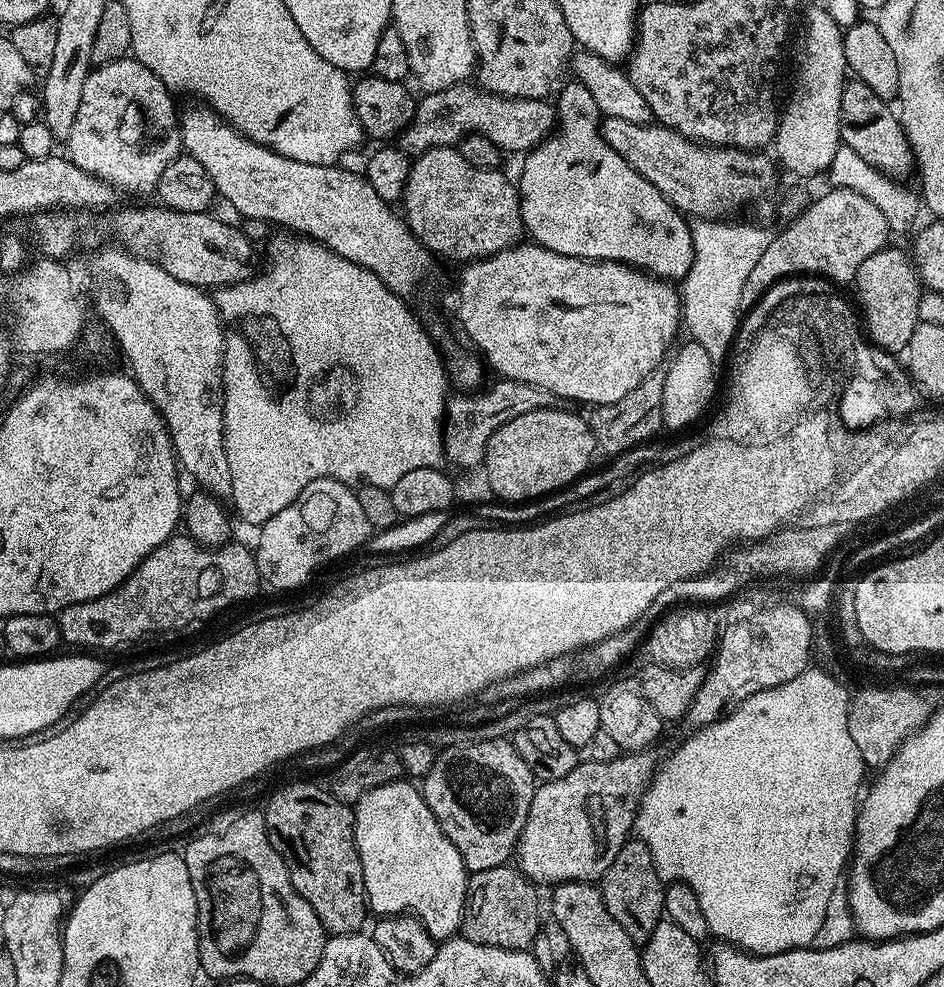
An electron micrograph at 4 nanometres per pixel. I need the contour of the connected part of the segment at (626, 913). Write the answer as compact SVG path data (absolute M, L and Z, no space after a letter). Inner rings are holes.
M630 838L624 843L622 850L618 850L618 858L610 862L610 870L606 870L598 887L606 902L606 910L614 914L614 922L618 922L622 930L626 930L626 934L630 934L630 938L635 940L637 945L643 946L650 938L650 934L654 934L661 920L665 919L666 884L656 872L650 850L638 838Z

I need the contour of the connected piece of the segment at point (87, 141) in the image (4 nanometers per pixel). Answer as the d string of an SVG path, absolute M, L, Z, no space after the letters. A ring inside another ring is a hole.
M125 58L123 60L115 60L109 64L97 64L92 69L92 73L86 78L86 86L82 86L82 102L78 105L78 118L74 118L74 130L70 130L66 141L66 155L68 159L74 162L74 166L82 166L82 170L86 170L90 174L94 174L98 178L102 178L106 182L110 182L121 193L124 192L150 192L155 193L159 186L159 178L166 166L181 155L182 145L180 143L180 129L178 127L178 107L172 101L173 93L164 85L162 78L158 78L158 74L154 74L154 70L150 70L146 66L142 66L139 60L135 58Z

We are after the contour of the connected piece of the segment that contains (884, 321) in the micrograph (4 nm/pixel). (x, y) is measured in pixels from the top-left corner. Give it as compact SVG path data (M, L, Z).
M885 246L879 248L862 266L858 266L854 287L856 287L855 303L862 317L866 336L871 343L884 348L888 353L900 354L910 342L910 334L914 334L918 318L918 302L922 295L920 276L916 273L911 255L900 248Z

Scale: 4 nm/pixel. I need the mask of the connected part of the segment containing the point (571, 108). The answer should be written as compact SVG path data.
M572 78L569 81L559 89L560 97L558 92L554 100L558 127L547 140L523 157L524 169L518 179L518 203L525 233L535 243L558 254L576 256L580 260L613 260L638 268L649 276L659 276L662 280L683 281L694 262L689 221L605 142L600 133L602 117L598 102L594 102L590 90L586 90L579 80Z

